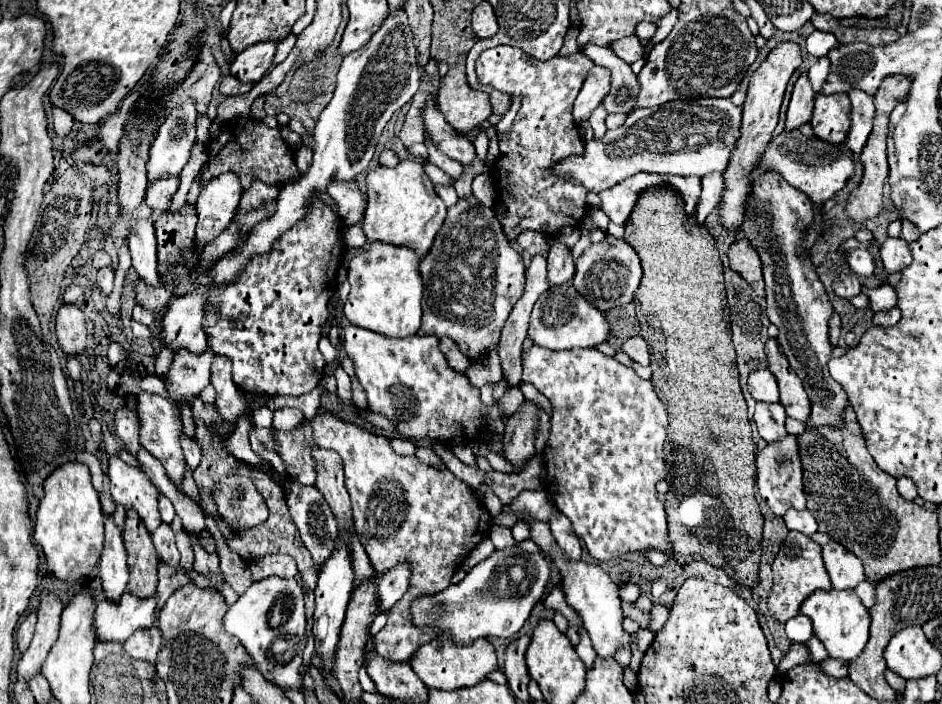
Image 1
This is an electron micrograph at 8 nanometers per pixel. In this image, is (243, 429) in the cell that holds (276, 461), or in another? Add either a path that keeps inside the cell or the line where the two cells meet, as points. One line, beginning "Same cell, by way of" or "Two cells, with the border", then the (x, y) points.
Two cells, with the border (252, 427), (249, 431), (249, 441), (252, 450), (255, 452), (255, 454), (257, 454), (257, 456), (260, 457), (259, 461)

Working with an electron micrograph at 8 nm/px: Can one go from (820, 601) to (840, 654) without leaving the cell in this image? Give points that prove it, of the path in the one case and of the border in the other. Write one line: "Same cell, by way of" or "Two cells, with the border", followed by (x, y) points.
Same cell, by way of (834, 611)

